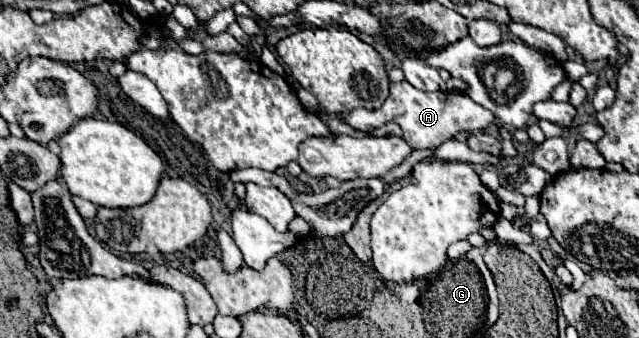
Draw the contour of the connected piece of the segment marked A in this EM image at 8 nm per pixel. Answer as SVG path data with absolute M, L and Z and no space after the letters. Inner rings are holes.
M403 80L397 84L391 84L391 94L379 110L357 108L345 116L341 114L339 120L347 122L359 130L375 130L387 122L397 122L403 128L405 142L409 142L409 146L413 146L413 150L419 150L419 148L437 148L441 142L451 140L461 132L483 130L491 122L495 122L497 118L489 110L485 110L483 106L475 104L467 94L423 92L423 90L417 90L409 82Z

